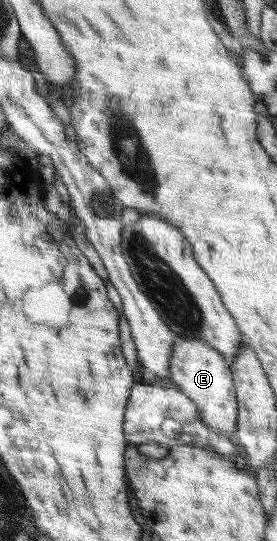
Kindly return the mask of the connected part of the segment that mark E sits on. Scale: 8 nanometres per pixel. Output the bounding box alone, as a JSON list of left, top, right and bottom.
[168,337,238,440]

